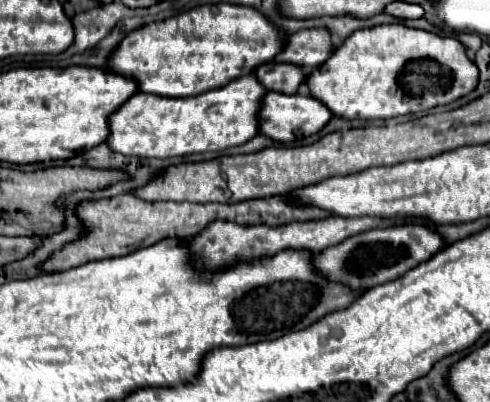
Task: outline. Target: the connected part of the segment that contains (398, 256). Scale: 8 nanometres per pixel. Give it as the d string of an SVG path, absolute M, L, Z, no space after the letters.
M423 225L371 229L367 233L359 233L335 247L317 253L315 265L325 277L331 277L333 281L345 281L345 285L349 285L351 289L371 289L375 285L401 277L409 269L433 257L443 247L443 239L433 229Z

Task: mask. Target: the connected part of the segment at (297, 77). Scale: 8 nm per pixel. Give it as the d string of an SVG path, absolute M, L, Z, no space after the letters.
M263 63L255 71L255 77L265 85L267 91L277 91L285 95L293 95L297 87L305 81L303 69L297 69L295 65L289 63Z

